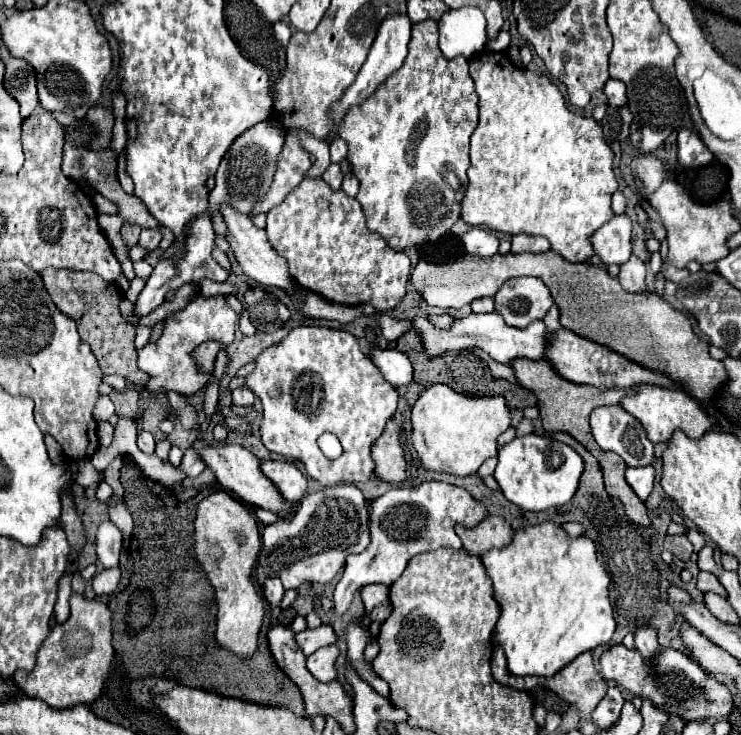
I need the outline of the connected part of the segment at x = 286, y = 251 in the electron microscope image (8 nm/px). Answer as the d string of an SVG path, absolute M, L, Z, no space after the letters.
M321 177L303 179L285 203L269 211L265 231L271 245L289 261L295 279L333 303L371 303L383 313L391 311L405 295L411 275L407 253L391 249L381 235L369 231L359 201L341 189L333 191Z

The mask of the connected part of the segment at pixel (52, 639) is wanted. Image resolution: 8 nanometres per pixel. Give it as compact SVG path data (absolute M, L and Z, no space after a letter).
M81 593L71 595L71 613L65 623L55 623L37 651L33 671L15 671L13 681L27 697L39 697L55 709L69 705L93 703L107 681L113 645L111 645L111 611L99 599L87 599Z

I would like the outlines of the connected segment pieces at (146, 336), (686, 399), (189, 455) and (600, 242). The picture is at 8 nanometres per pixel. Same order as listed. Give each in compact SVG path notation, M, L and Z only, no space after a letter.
M136 325L135 331L136 331L136 336L135 336L134 344L136 349L141 349L149 342L152 328L141 327Z
M637 385L635 389L637 389L637 395L625 397L621 405L625 407L625 411L635 415L643 423L653 443L667 443L675 429L681 429L691 439L699 439L709 429L715 429L717 425L715 419L711 419L711 415L697 403L697 399L693 399L689 393L681 389L667 389L667 387L657 387L657 385Z
M196 440L193 445L186 450L185 455L183 455L183 463L181 463L181 469L187 473L187 477L197 477L199 473L205 471L205 461L201 459L199 455L199 450L203 447L209 446L209 443L203 440Z
M615 215L593 235L593 247L605 265L625 263L631 257L631 219Z

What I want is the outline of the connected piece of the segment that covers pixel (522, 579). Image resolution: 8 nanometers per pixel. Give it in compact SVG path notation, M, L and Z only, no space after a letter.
M545 521L541 525L517 529L507 547L485 551L481 561L493 581L493 595L501 607L501 615L493 629L493 643L505 651L507 671L511 675L555 675L579 653L591 651L611 639L615 619L607 593L609 575L599 563L597 547L589 537L569 537L561 525Z

